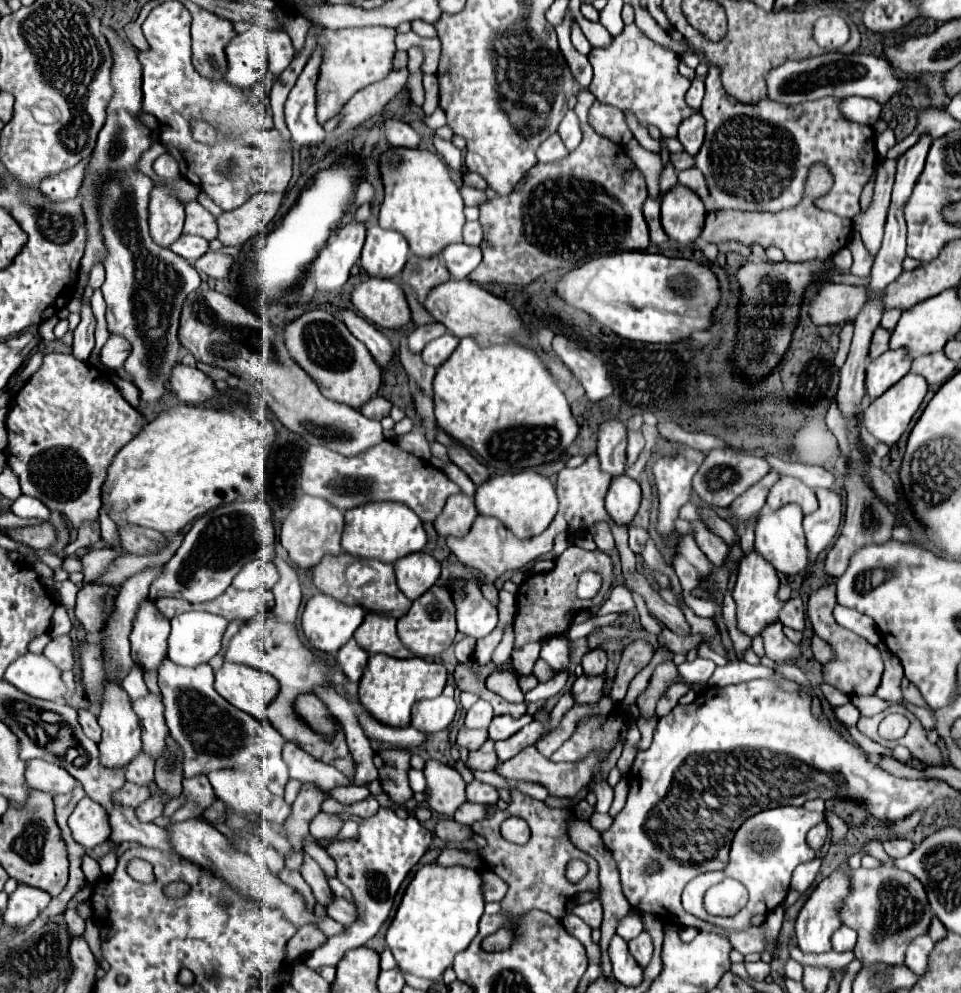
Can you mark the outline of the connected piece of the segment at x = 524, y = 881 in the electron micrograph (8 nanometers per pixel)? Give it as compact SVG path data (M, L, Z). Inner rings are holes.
M512 792L512 802L508 806L508 810L498 810L496 806L492 808L492 814L488 814L488 818L484 818L482 822L472 824L472 830L480 836L484 836L488 840L486 848L478 848L472 840L456 844L456 842L448 842L450 848L464 848L464 850L476 850L482 860L488 864L488 868L492 872L496 872L502 880L508 882L508 894L502 900L502 912L514 914L514 916L522 916L530 910L542 910L552 914L554 918L564 918L564 906L570 898L574 898L580 892L592 892L598 896L598 862L584 854L582 850L578 850L568 834L566 834L566 820L568 820L570 812L562 810L562 808L548 808L544 802L540 800L530 800L530 796L522 796L522 792ZM510 816L520 816L528 822L532 836L524 846L512 844L508 840L504 840L500 836L500 824L510 818ZM572 860L582 860L588 864L588 874L572 884L566 878L566 866Z

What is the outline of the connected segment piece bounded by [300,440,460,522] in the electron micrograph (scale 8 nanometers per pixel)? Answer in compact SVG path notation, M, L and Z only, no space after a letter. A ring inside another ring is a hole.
M390 440L352 458L332 452L330 448L310 446L304 456L300 484L306 494L324 498L338 510L350 510L366 502L400 502L414 510L422 522L434 522L448 496L460 492L440 468L434 468L430 462L412 454L404 454Z

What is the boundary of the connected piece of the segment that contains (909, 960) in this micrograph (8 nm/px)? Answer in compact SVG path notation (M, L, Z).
M926 934L926 936L918 936L918 940L912 940L910 942L910 948L906 950L906 966L916 972L918 976L922 976L928 968L928 954L930 950L934 948L934 942L932 938Z

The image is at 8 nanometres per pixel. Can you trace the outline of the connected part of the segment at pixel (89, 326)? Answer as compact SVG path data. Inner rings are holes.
M74 294L74 298L80 300L82 308L80 308L80 316L82 322L78 324L78 328L74 330L74 356L82 362L88 360L92 348L94 348L94 330L96 330L96 318L92 314L90 302L84 300L82 294Z

